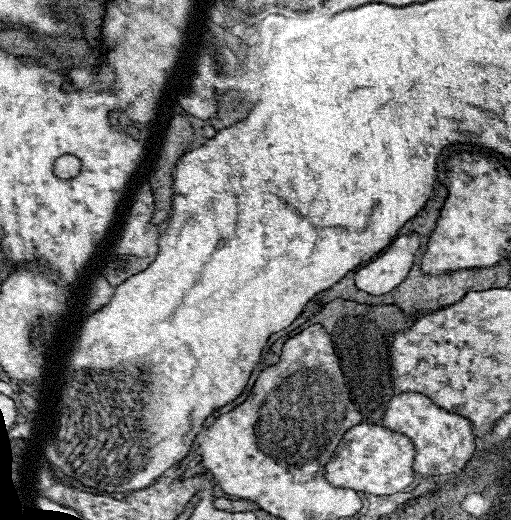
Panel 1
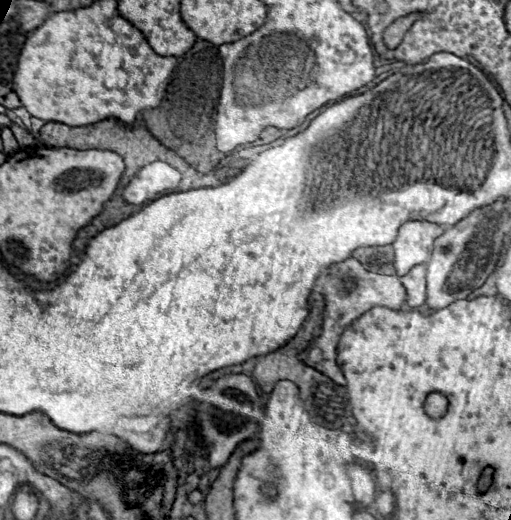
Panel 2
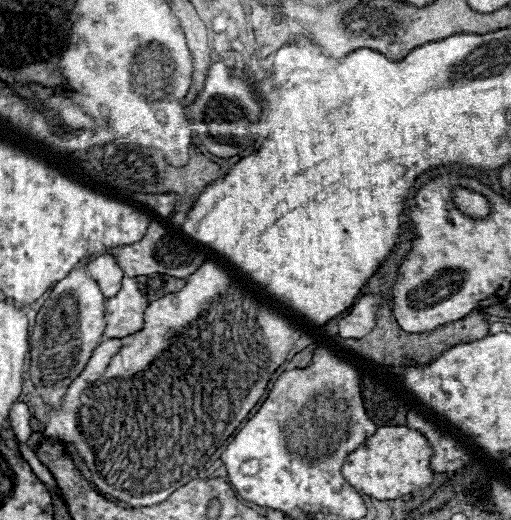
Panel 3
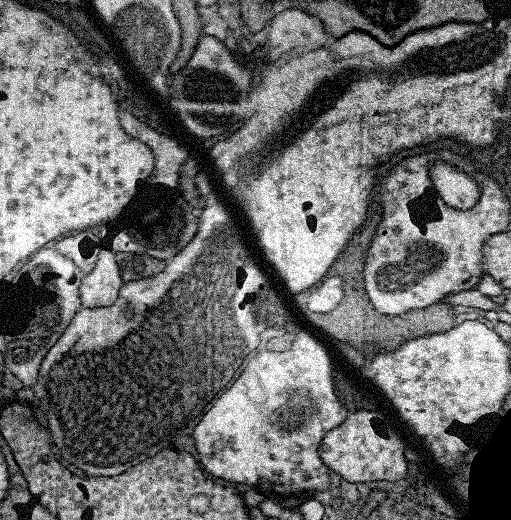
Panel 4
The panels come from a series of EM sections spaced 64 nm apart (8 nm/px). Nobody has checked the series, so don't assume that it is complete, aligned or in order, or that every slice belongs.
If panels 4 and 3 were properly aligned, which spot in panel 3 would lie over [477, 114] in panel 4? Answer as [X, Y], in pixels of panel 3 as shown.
[487, 128]

